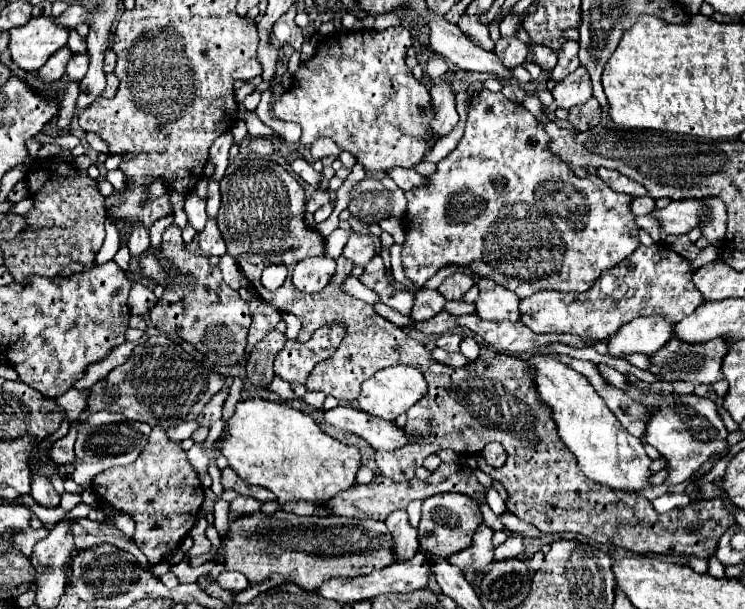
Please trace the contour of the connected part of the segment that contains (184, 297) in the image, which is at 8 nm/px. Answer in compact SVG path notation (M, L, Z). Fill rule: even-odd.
M173 224L163 234L161 254L171 262L171 268L177 270L179 276L193 276L193 286L177 282L175 288L165 290L163 296L153 306L153 310L149 312L151 324L159 332L177 334L183 340L191 342L201 354L205 354L219 368L243 362L247 330L251 326L249 304L239 296L237 290L233 290L223 282L221 270L217 266L211 266L207 256L193 254L183 248L181 230Z

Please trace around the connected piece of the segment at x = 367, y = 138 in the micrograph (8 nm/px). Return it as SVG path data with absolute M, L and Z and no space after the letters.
M387 28L383 32L377 32L377 30L339 30L339 32L333 32L331 36L323 38L319 42L319 48L315 52L313 58L309 58L307 62L301 62L299 70L293 74L293 80L291 80L291 88L281 94L277 98L275 104L271 104L273 108L273 114L279 118L279 120L287 120L287 122L297 122L301 124L303 128L303 136L301 136L301 144L303 146L311 146L317 138L331 138L335 140L335 144L341 148L341 150L347 150L351 152L357 162L361 162L367 172L371 174L377 174L377 172L385 172L389 168L395 168L395 166L403 166L403 168L415 168L423 156L431 150L431 146L425 146L425 126L429 126L429 118L433 118L433 106L431 106L431 96L429 96L429 90L425 84L421 84L419 80L413 78L411 70L405 66L405 52L407 52L407 46L413 46L413 36L407 28Z

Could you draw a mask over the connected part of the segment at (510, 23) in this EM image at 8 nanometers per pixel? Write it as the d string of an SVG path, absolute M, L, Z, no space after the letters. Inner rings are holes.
M509 14L509 16L505 16L503 18L503 22L499 24L499 30L501 30L501 38L505 38L505 36L515 36L515 32L517 32L517 28L521 26L521 16L513 16L513 14Z

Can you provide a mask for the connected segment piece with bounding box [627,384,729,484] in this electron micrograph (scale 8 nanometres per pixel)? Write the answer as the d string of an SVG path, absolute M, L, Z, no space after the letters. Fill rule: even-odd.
M629 384L627 394L651 410L643 440L655 446L661 452L661 456L667 458L667 466L669 466L667 484L687 482L703 462L711 460L717 452L727 448L725 438L729 432L717 414L715 402L707 398L699 398L695 394L689 394L689 396L645 394L635 384Z

